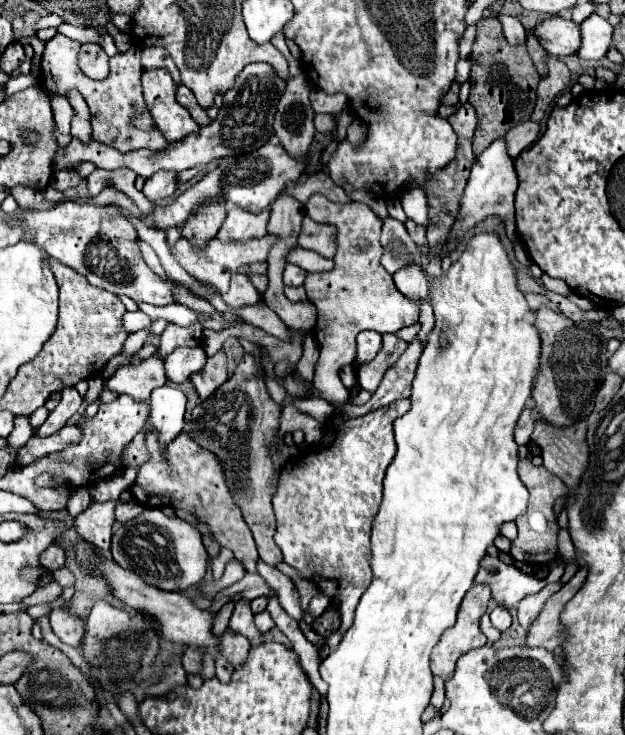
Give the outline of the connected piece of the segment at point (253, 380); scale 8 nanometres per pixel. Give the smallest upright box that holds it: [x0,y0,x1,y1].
[183,354,291,566]

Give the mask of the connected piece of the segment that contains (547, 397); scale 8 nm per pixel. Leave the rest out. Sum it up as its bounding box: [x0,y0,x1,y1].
[533,304,605,426]

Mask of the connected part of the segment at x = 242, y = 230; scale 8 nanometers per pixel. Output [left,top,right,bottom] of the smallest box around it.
[217,206,271,242]

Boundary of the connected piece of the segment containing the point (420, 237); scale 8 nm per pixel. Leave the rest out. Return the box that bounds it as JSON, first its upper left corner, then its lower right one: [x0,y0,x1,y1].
[405,218,427,244]

